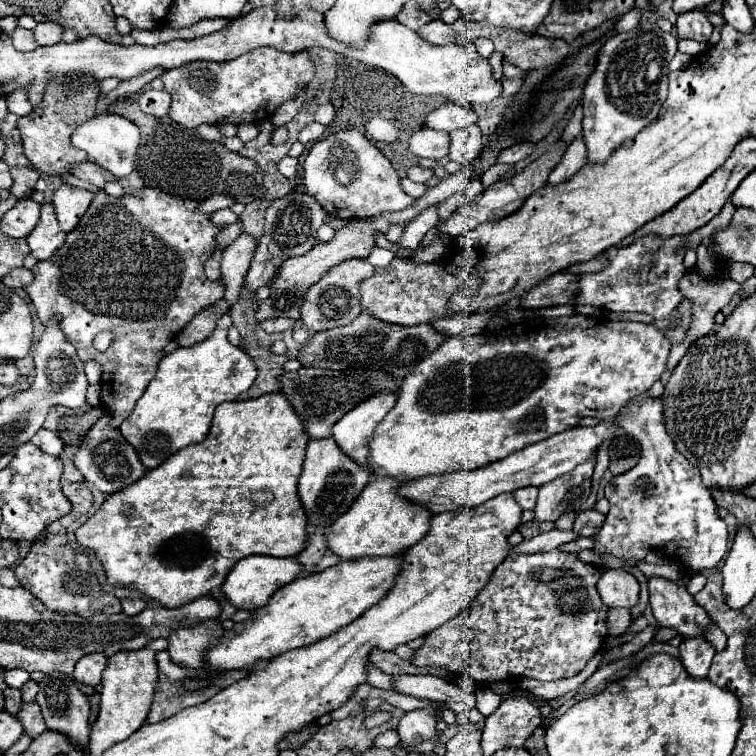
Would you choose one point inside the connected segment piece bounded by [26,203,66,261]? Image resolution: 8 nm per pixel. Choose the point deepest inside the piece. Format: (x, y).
(47, 236)

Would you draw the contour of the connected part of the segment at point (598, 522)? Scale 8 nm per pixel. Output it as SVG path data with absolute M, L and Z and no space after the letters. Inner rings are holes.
M588 509L588 511L582 511L576 515L576 521L574 521L574 529L578 529L578 533L582 537L592 537L598 533L598 529L604 525L604 515L594 511L594 509Z

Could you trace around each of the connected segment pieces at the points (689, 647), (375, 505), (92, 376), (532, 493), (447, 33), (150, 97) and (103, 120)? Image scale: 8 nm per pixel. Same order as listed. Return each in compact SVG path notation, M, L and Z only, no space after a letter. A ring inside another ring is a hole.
M704 635L700 637L686 637L680 643L680 659L686 667L686 671L692 677L706 677L712 657L714 657L714 647L710 641L706 641Z
M372 475L366 489L354 501L354 505L330 525L328 549L342 561L352 561L358 557L392 557L400 555L410 545L416 545L430 529L430 513L426 509L412 509L412 505L402 505L394 497L394 489L402 485L390 477Z
M88 361L84 365L84 370L89 384L98 383L102 378L101 366L96 361Z
M536 487L518 489L518 491L514 493L514 497L516 497L516 503L518 503L522 509L534 509L536 497L538 497L538 489L536 489Z
M436 19L436 21L430 21L428 25L424 25L418 35L428 41L430 45L448 45L448 43L456 43L456 31L446 25L444 21Z
M146 89L146 91L140 95L140 99L138 99L142 111L148 113L148 115L154 115L154 117L164 117L164 115L168 115L170 101L172 101L172 99L170 99L170 93L164 91L164 89L160 89L160 91Z
M102 113L78 125L72 133L72 143L78 149L84 149L92 161L110 171L114 177L128 177L134 171L136 151L140 145L140 129L126 117L114 113Z

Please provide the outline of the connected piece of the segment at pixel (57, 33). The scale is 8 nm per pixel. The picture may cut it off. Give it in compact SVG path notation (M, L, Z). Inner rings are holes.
M46 21L46 23L38 23L34 27L34 37L36 37L38 45L54 45L54 43L62 41L62 31L64 31L62 25Z

